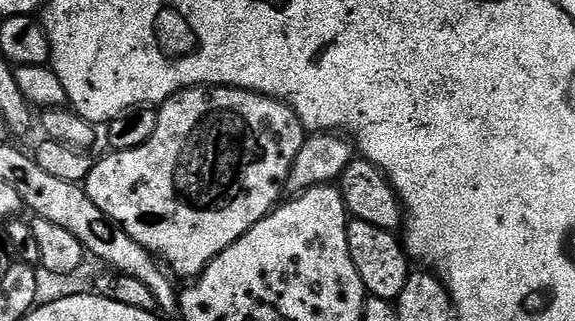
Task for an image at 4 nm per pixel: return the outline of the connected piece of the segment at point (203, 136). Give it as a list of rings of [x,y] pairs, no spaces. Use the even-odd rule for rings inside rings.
[[[191,86],[188,90],[177,92],[158,107],[157,128],[153,128],[153,136],[149,136],[145,144],[128,150],[107,152],[100,162],[98,159],[91,167],[85,189],[89,200],[93,200],[93,204],[97,204],[97,208],[101,208],[101,212],[105,212],[107,218],[122,228],[133,240],[137,240],[137,244],[144,246],[176,279],[194,280],[217,255],[225,252],[225,248],[229,248],[229,244],[241,240],[241,236],[245,236],[245,232],[249,232],[253,224],[266,218],[275,209],[280,201],[279,190],[281,194],[281,187],[287,181],[289,168],[297,152],[301,152],[304,137],[305,131],[299,123],[299,117],[286,104],[278,102],[275,98],[256,94],[253,90],[238,90],[232,86]]]

